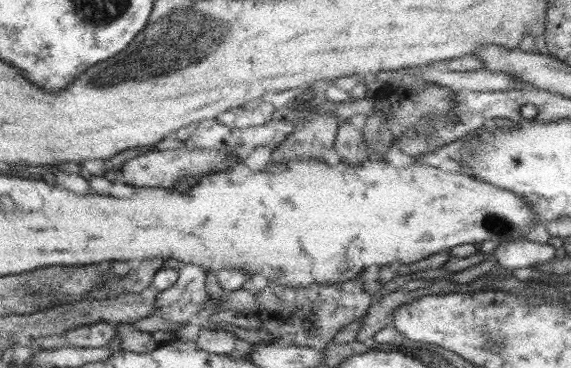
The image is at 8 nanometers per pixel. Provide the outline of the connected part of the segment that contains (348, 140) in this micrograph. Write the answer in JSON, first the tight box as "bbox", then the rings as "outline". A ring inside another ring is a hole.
{"bbox":[334,120,373,164],"outline":[[[344,120],[339,124],[334,149],[342,156],[342,162],[359,164],[362,160],[373,157],[364,143],[360,128],[350,120]]]}

